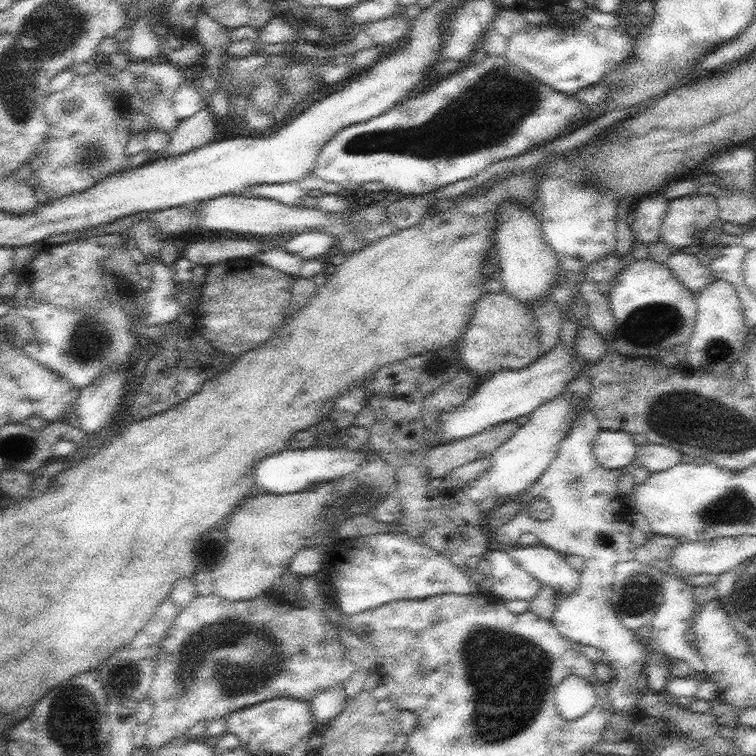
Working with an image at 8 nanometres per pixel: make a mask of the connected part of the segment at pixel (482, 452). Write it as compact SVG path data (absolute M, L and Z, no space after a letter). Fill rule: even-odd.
M510 420L492 426L480 434L431 447L426 457L428 477L431 480L444 478L463 464L468 464L480 457L490 457L496 448L518 431L519 427L516 420Z

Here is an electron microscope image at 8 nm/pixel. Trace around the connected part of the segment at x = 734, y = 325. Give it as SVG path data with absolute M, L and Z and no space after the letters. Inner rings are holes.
M715 278L708 288L704 287L696 294L696 302L698 316L692 337L686 345L688 369L704 370L728 378L733 374L732 364L743 359L745 337L748 334L744 307L738 292L730 282Z

